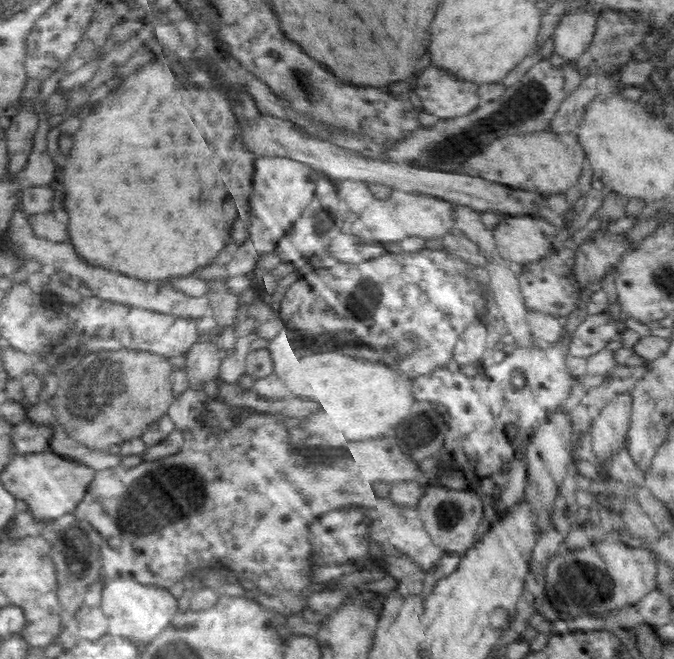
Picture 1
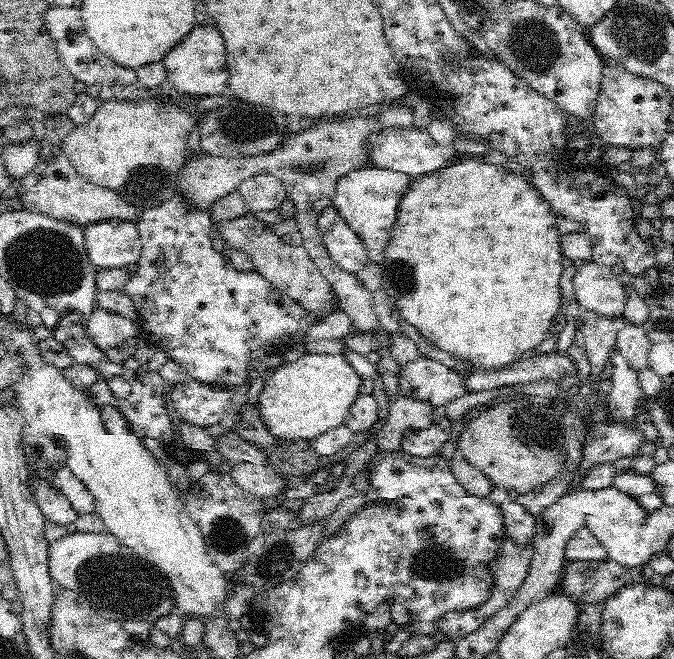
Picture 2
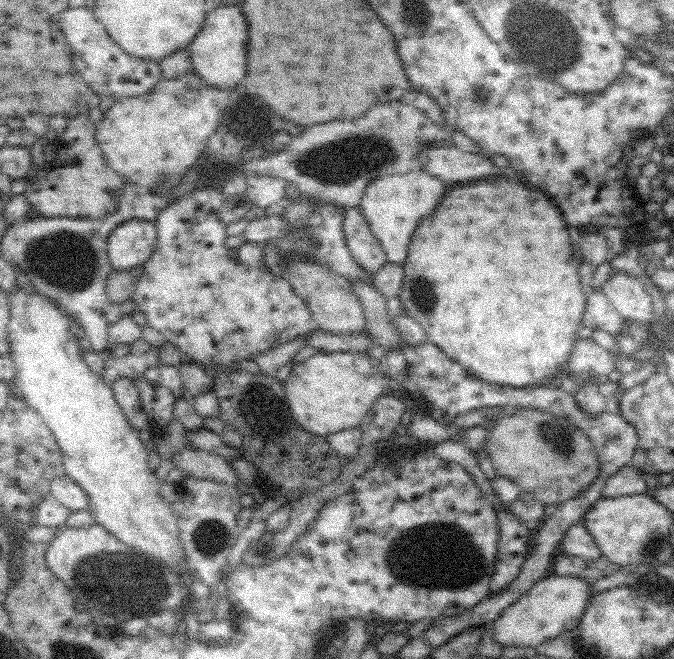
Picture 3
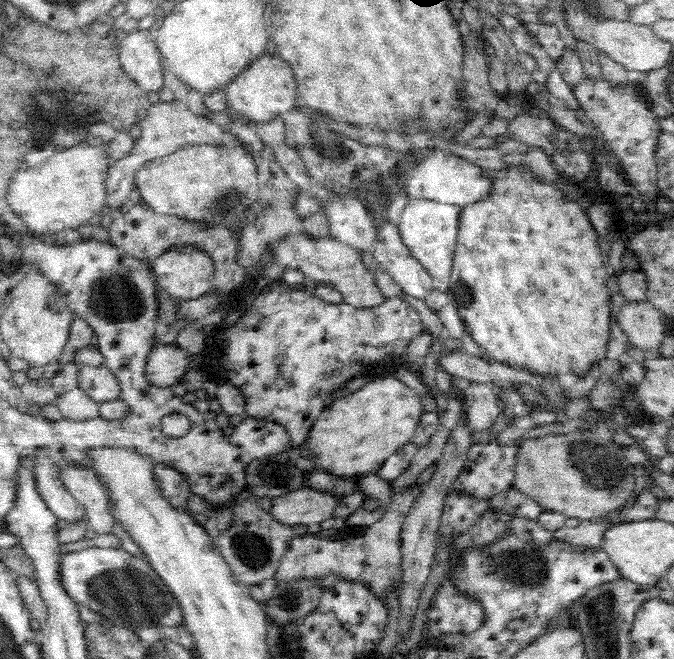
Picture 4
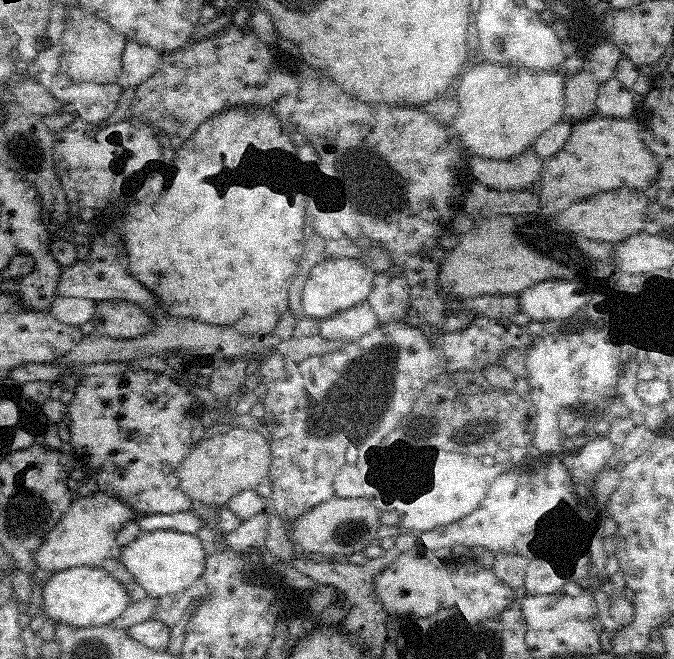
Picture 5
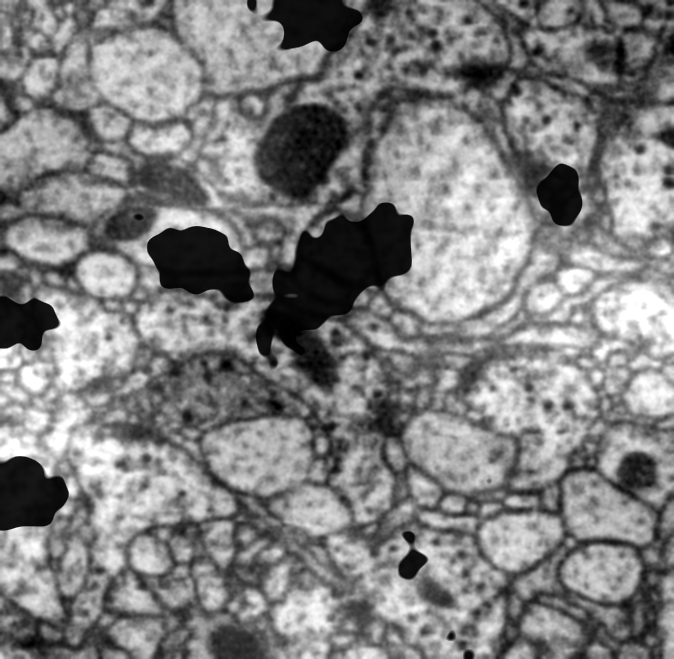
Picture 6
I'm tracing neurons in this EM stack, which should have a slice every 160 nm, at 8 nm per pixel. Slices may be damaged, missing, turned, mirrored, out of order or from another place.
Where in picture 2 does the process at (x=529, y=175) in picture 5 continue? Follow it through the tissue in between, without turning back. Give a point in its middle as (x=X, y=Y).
(x=197, y=66)

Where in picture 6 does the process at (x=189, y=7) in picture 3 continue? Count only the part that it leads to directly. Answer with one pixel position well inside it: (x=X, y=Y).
(x=143, y=70)

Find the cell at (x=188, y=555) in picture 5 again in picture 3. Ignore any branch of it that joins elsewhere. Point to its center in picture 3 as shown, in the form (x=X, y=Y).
(x=632, y=530)

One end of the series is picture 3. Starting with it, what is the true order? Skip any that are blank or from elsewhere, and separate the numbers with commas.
3, 2, 4, 1, 6, 5

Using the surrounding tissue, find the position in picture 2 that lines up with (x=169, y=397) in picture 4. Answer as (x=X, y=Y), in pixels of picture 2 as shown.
(x=110, y=363)

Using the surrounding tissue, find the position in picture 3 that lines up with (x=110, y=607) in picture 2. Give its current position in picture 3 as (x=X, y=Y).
(x=94, y=605)

